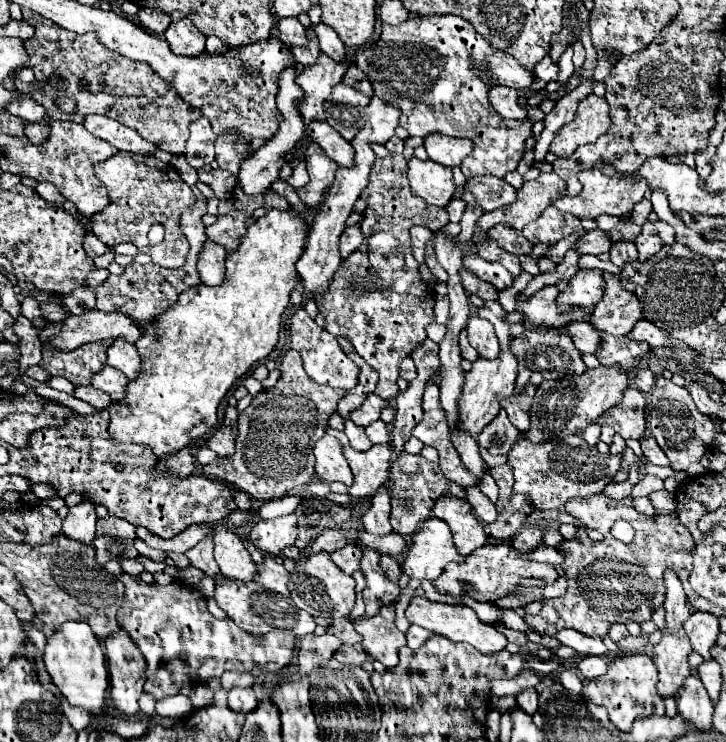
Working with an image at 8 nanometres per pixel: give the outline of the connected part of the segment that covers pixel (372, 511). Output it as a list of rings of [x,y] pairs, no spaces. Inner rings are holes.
[[[382,486],[376,494],[376,498],[372,500],[372,508],[366,510],[366,514],[362,516],[362,526],[366,532],[374,534],[374,536],[386,536],[388,532],[392,532],[390,526],[390,496],[386,486]]]

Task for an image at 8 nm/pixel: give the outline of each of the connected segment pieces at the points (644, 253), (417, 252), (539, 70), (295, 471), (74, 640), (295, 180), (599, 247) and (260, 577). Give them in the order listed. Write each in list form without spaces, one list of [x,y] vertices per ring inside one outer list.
[[[656,220],[656,222],[646,222],[642,226],[640,236],[636,238],[638,246],[638,260],[646,262],[650,256],[654,256],[664,244],[674,242],[674,228],[670,224]]]
[[[414,226],[414,228],[410,230],[410,238],[412,238],[410,248],[412,248],[414,258],[416,258],[420,264],[424,264],[424,246],[432,240],[432,232],[430,232],[426,226]]]
[[[546,56],[542,62],[538,62],[534,66],[534,74],[538,78],[542,78],[544,82],[550,82],[550,80],[558,80],[558,64],[554,64],[550,60],[550,56]]]
[[[288,350],[286,356],[280,362],[280,380],[276,382],[274,388],[262,390],[258,396],[254,396],[252,404],[238,414],[238,436],[236,436],[236,452],[232,456],[218,456],[212,464],[202,466],[204,474],[214,476],[218,480],[224,480],[228,484],[238,486],[246,494],[254,496],[254,500],[268,502],[268,500],[278,500],[282,498],[288,490],[306,486],[310,484],[314,476],[314,454],[312,448],[316,440],[320,440],[326,432],[328,418],[336,412],[338,400],[344,396],[344,390],[340,388],[330,388],[330,386],[320,386],[302,368],[300,354],[296,350]]]
[[[64,622],[48,638],[42,660],[44,660],[50,680],[66,696],[66,700],[72,706],[80,706],[94,714],[98,714],[102,710],[106,690],[108,690],[108,670],[106,670],[102,646],[96,640],[96,636],[92,634],[88,622]]]
[[[302,160],[293,168],[293,173],[288,179],[288,183],[293,188],[301,188],[309,182],[309,175],[306,169],[306,163]]]
[[[592,230],[592,232],[586,232],[584,236],[578,238],[578,242],[574,244],[576,252],[578,254],[602,254],[602,252],[608,252],[612,246],[612,242],[608,240],[608,236],[602,232],[602,230]]]
[[[268,554],[264,556],[262,564],[256,564],[256,576],[254,576],[254,582],[258,582],[260,586],[268,588],[270,592],[278,592],[282,596],[288,596],[288,580],[290,580],[290,572],[284,570],[282,562],[280,560],[274,560],[270,558]]]

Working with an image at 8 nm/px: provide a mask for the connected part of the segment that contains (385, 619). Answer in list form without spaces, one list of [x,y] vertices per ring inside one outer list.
[[[394,606],[380,608],[374,618],[358,618],[354,628],[364,638],[362,646],[366,654],[382,662],[386,668],[398,664],[398,650],[406,644],[406,636],[394,624]]]

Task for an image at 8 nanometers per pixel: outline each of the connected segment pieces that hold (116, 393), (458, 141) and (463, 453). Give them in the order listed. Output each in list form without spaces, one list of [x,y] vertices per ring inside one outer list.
[[[104,366],[104,370],[92,378],[92,386],[106,392],[112,398],[112,402],[120,402],[124,398],[126,384],[126,376],[122,372],[116,372],[116,368],[112,366]]]
[[[430,134],[424,140],[424,148],[426,148],[430,160],[452,168],[452,166],[460,166],[462,160],[468,158],[474,144],[472,144],[472,140],[466,140],[466,138],[450,138],[450,136],[442,136],[442,134]]]
[[[450,432],[450,436],[452,436],[452,442],[454,442],[464,466],[480,478],[482,472],[484,472],[484,460],[478,454],[478,442],[464,432],[462,434],[460,432]]]

